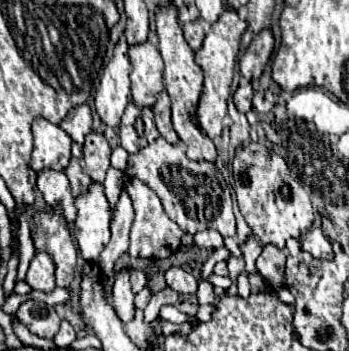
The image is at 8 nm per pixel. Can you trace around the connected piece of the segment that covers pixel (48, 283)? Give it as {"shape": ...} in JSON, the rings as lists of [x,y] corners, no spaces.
{"shape":[[[35,253],[25,281],[31,289],[51,293],[55,289],[55,275],[53,273],[55,273],[55,265],[53,265],[51,257],[47,253]]]}

